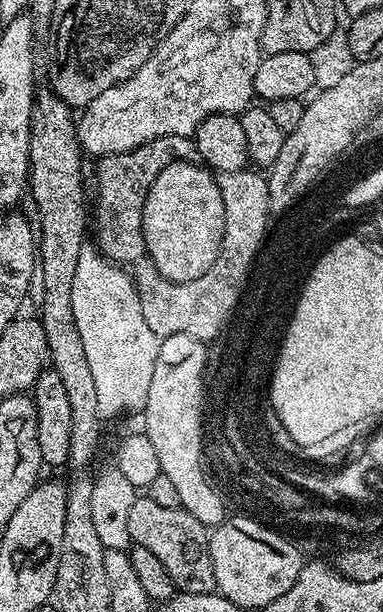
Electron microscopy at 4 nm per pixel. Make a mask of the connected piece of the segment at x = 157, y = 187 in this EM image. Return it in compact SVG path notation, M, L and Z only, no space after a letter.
M190 160L166 166L154 179L143 206L145 249L153 265L157 265L157 273L174 283L197 281L197 277L209 273L213 261L217 261L224 233L225 205L216 176L208 168Z

